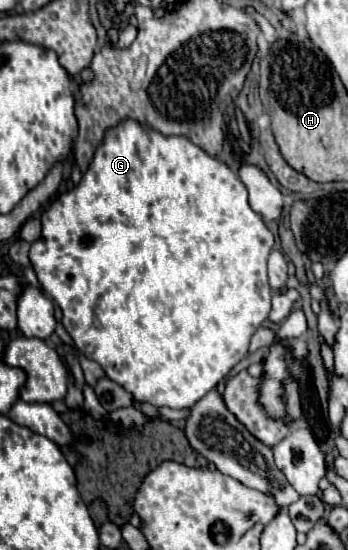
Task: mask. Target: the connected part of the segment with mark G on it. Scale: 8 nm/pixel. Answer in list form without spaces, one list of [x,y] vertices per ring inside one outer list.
[[[124,119],[122,123],[110,127],[104,133],[104,139],[94,151],[88,171],[82,175],[80,183],[72,191],[56,197],[42,213],[42,235],[38,241],[32,243],[30,263],[36,271],[42,291],[52,297],[62,309],[62,325],[70,333],[78,351],[82,351],[88,359],[100,363],[106,375],[118,385],[122,385],[128,393],[132,393],[136,401],[146,401],[154,407],[188,409],[200,397],[204,397],[204,393],[214,389],[240,359],[246,357],[250,337],[268,317],[272,295],[266,277],[266,259],[272,251],[272,245],[274,235],[264,225],[262,217],[252,211],[252,207],[248,205],[248,193],[244,183],[226,163],[208,155],[184,135],[166,137],[144,123]]]

